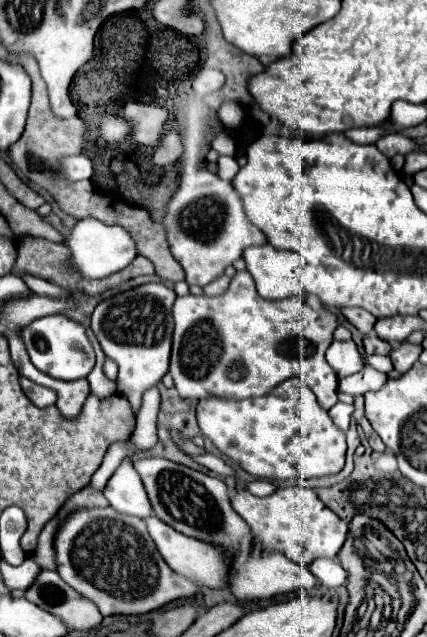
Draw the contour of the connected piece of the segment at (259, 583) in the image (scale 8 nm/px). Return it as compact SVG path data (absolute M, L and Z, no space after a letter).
M141 458L133 462L135 470L141 476L141 482L145 486L145 492L149 496L149 502L153 506L153 512L157 518L161 518L165 524L173 526L177 532L207 540L213 544L221 544L227 548L233 558L231 564L235 572L231 572L231 592L239 602L251 602L251 600L267 600L279 594L289 594L295 590L315 590L317 578L301 564L289 560L283 554L259 554L251 546L249 526L243 518L237 516L237 512L231 508L227 486L213 476L207 476L203 472L197 472L193 468L175 464L165 458Z

